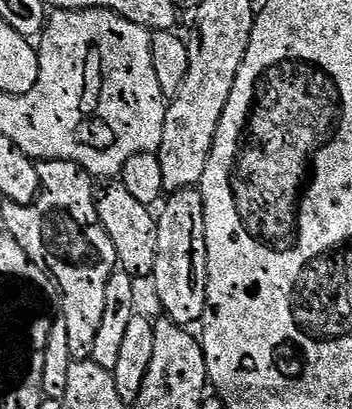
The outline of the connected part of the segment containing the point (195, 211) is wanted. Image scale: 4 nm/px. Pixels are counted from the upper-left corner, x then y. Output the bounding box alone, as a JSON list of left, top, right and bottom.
[151,188,208,327]

